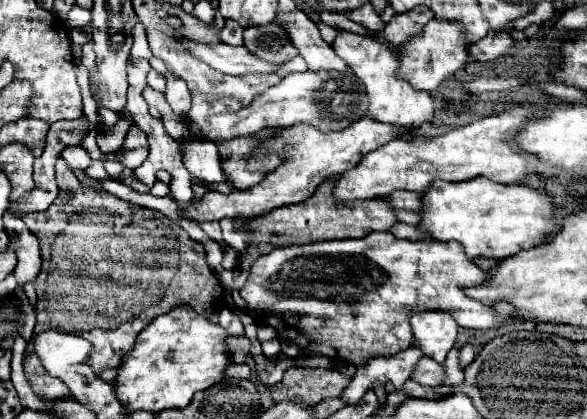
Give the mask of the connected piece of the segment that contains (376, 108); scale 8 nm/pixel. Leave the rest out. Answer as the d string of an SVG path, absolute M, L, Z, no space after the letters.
M336 26L336 38L332 42L332 48L364 84L364 92L368 96L368 114L374 120L410 128L418 128L422 122L432 120L434 114L432 94L420 92L412 88L408 82L402 82L402 78L396 78L396 70L400 68L400 56L398 52L390 50L388 44L376 40L374 36L360 36Z

